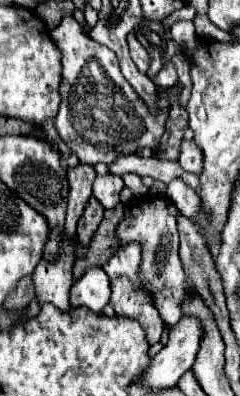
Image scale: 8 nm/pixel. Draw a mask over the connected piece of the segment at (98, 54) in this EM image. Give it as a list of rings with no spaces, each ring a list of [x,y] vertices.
[[[64,17],[62,23],[50,31],[52,41],[62,53],[62,83],[60,83],[60,107],[54,117],[54,125],[80,163],[112,163],[120,155],[132,155],[138,147],[156,151],[164,135],[164,123],[168,119],[168,95],[164,87],[158,87],[158,111],[152,113],[148,105],[136,95],[130,83],[124,79],[116,53],[108,47],[88,39],[74,17]]]

